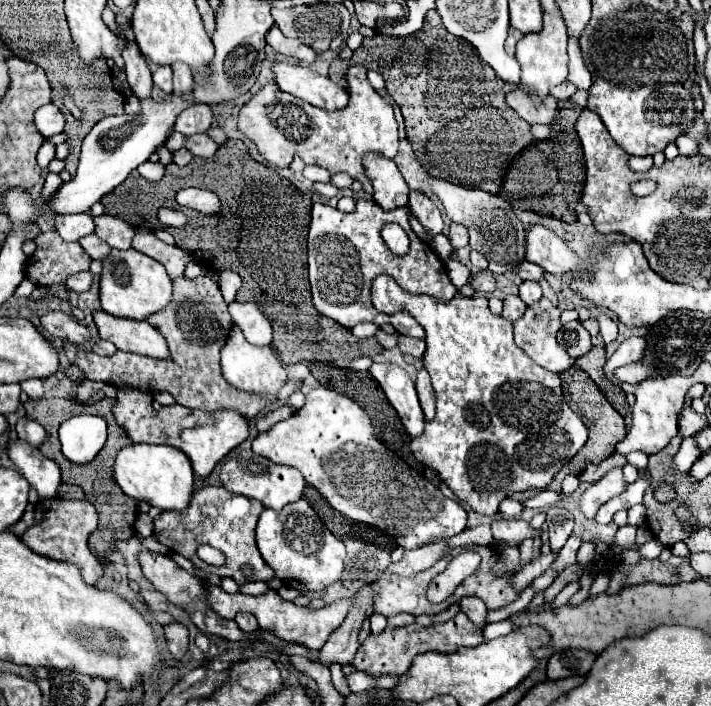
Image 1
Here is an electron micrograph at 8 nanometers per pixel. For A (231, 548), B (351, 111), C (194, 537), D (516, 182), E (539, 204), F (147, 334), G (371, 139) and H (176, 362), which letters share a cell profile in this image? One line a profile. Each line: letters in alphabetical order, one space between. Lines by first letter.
A C
B G
D E
F
H

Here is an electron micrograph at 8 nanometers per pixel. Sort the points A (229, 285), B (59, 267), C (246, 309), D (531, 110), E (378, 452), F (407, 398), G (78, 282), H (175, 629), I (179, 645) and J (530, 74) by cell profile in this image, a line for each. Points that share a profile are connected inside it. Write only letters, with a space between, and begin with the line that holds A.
A
B
C
D
E
F
G
H I
J

